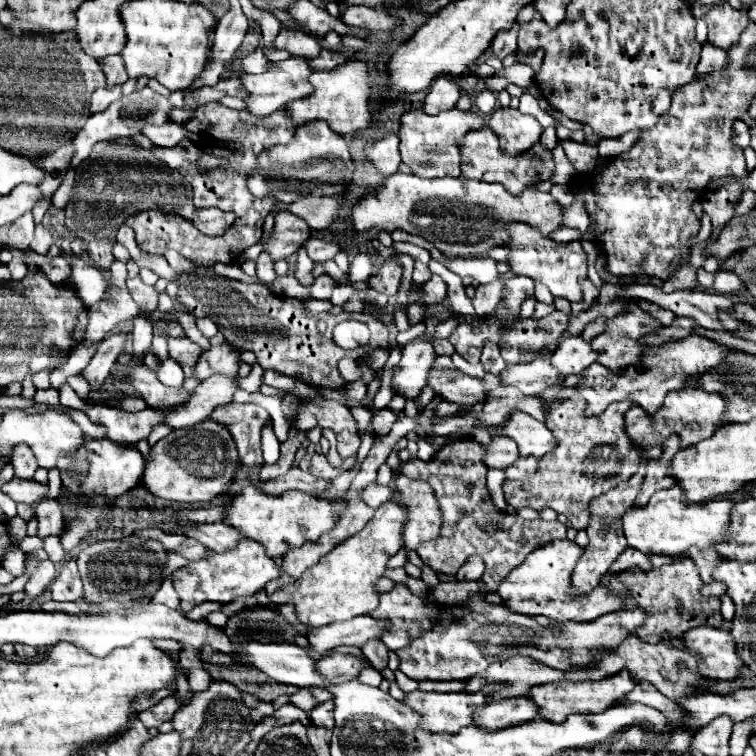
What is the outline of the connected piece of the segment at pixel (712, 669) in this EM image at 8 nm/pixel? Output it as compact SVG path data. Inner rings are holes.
M698 626L682 636L692 654L700 656L700 672L712 680L736 680L744 662L728 630Z

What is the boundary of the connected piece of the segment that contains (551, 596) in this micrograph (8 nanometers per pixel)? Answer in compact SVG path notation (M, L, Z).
M554 540L546 546L540 546L532 550L526 560L516 566L510 576L504 578L504 582L498 588L498 594L506 600L506 606L520 614L544 614L556 622L564 620L596 620L602 614L622 610L626 606L626 598L616 594L604 584L598 584L590 594L584 596L572 596L570 594L570 580L576 562L584 554L584 548L570 540Z

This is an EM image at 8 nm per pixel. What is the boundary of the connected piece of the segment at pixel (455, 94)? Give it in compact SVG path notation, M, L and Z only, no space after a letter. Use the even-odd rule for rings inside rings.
M438 76L424 100L422 110L426 114L438 114L444 110L452 110L458 98L460 98L460 88L456 80L450 76Z

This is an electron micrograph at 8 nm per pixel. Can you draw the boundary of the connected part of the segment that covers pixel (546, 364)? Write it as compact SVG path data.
M538 358L528 364L514 364L502 370L502 384L518 386L526 396L538 396L562 380L558 368L548 358Z

